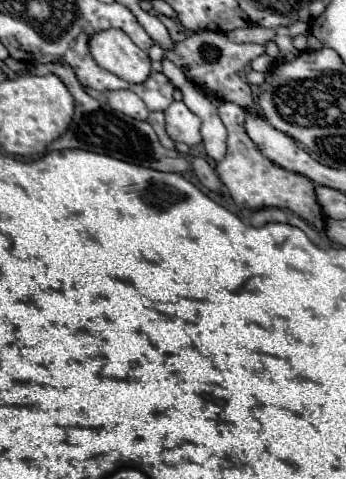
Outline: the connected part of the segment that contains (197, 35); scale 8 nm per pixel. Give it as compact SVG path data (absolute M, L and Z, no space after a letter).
M193 32L185 40L175 42L175 50L165 50L165 56L177 68L183 70L183 66L187 66L187 70L183 70L187 80L195 78L195 82L203 82L203 86L207 86L207 90L211 90L219 100L247 106L247 108L255 110L255 114L257 114L257 108L255 108L251 88L247 82L243 82L243 78L237 72L241 72L253 58L257 58L261 54L265 54L265 46L229 42L223 32Z

